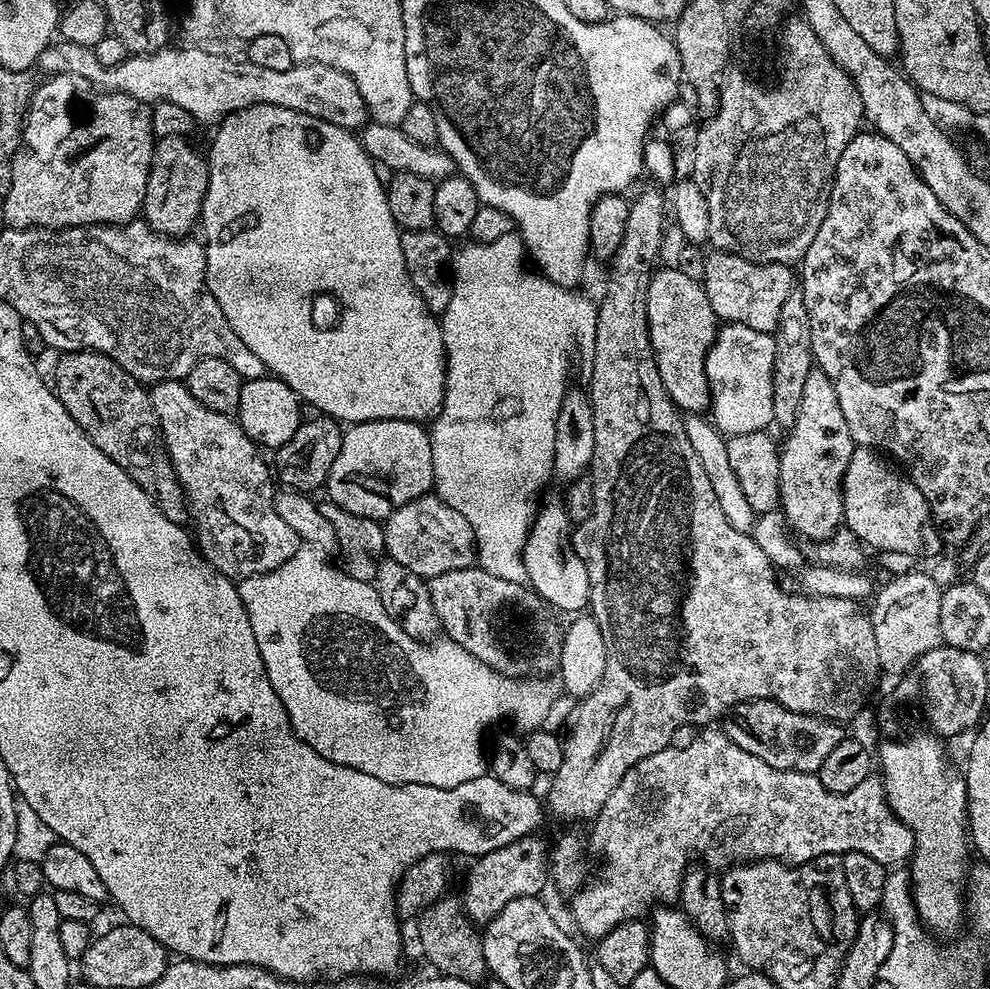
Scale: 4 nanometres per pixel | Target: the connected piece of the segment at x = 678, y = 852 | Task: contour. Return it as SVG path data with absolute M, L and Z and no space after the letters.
M704 730L701 732L704 733L697 740L690 741L685 748L669 746L663 748L658 754L634 765L618 787L612 791L606 806L596 817L594 821L596 829L593 830L592 836L597 854L604 859L604 881L593 892L581 891L575 897L577 900L572 904L572 916L576 919L577 926L586 935L601 938L610 934L619 924L625 924L627 920L639 920L647 917L648 907L651 904L672 904L675 900L677 903L682 896L684 876L693 867L694 862L703 862L712 870L728 870L737 864L758 860L774 860L789 866L799 866L813 863L821 858L840 858L845 852L870 854L870 858L874 858L874 862L885 866L900 866L911 861L912 854L916 851L916 838L912 831L892 812L892 807L888 805L888 796L884 793L884 781L879 775L868 776L866 782L862 782L862 786L856 786L854 790L849 792L831 792L826 790L826 786L822 786L819 775L810 772L787 772L786 770L778 770L774 766L766 766L766 762L762 762L762 758L754 758L754 754L746 754L746 750L742 750L742 746L730 742L730 738L723 730Z

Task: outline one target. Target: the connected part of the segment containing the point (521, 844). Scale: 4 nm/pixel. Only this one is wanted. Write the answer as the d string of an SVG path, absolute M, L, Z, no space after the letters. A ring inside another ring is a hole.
M535 835L524 836L505 848L488 850L472 868L468 889L462 895L464 911L472 923L487 926L510 902L527 896L539 897L540 891L550 884L550 852Z

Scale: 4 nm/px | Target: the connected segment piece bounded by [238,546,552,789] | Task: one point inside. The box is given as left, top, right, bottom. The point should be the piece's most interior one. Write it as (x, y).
(362, 693)

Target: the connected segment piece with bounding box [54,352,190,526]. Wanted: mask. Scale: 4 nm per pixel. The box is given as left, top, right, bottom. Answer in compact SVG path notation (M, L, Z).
M66 352L59 359L54 391L62 406L66 406L70 418L82 426L90 442L94 442L106 458L122 466L122 470L146 490L170 522L187 525L190 520L188 497L184 495L184 487L176 477L172 460L164 447L164 435L160 432L149 389L101 352Z

